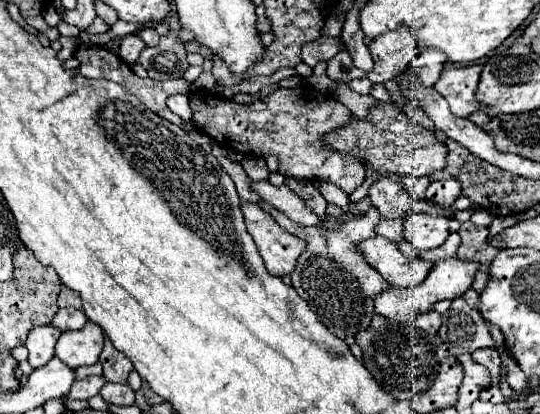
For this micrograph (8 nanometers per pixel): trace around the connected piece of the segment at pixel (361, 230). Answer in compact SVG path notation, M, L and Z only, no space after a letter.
M262 202L260 204L264 212L268 212L286 232L306 240L308 248L304 250L304 254L298 258L298 264L292 272L292 286L296 288L296 292L308 302L310 310L318 316L318 320L328 326L328 330L338 336L338 338L346 338L346 336L354 336L360 330L368 328L368 322L374 314L374 296L388 290L388 282L368 264L368 260L364 258L364 254L358 250L360 242L374 238L376 232L374 228L380 224L382 216L378 214L376 208L370 208L364 216L354 218L354 220L346 220L342 222L336 230L326 230L322 226L300 226L296 222L292 222L284 212L280 212L278 208L274 208L272 204Z

